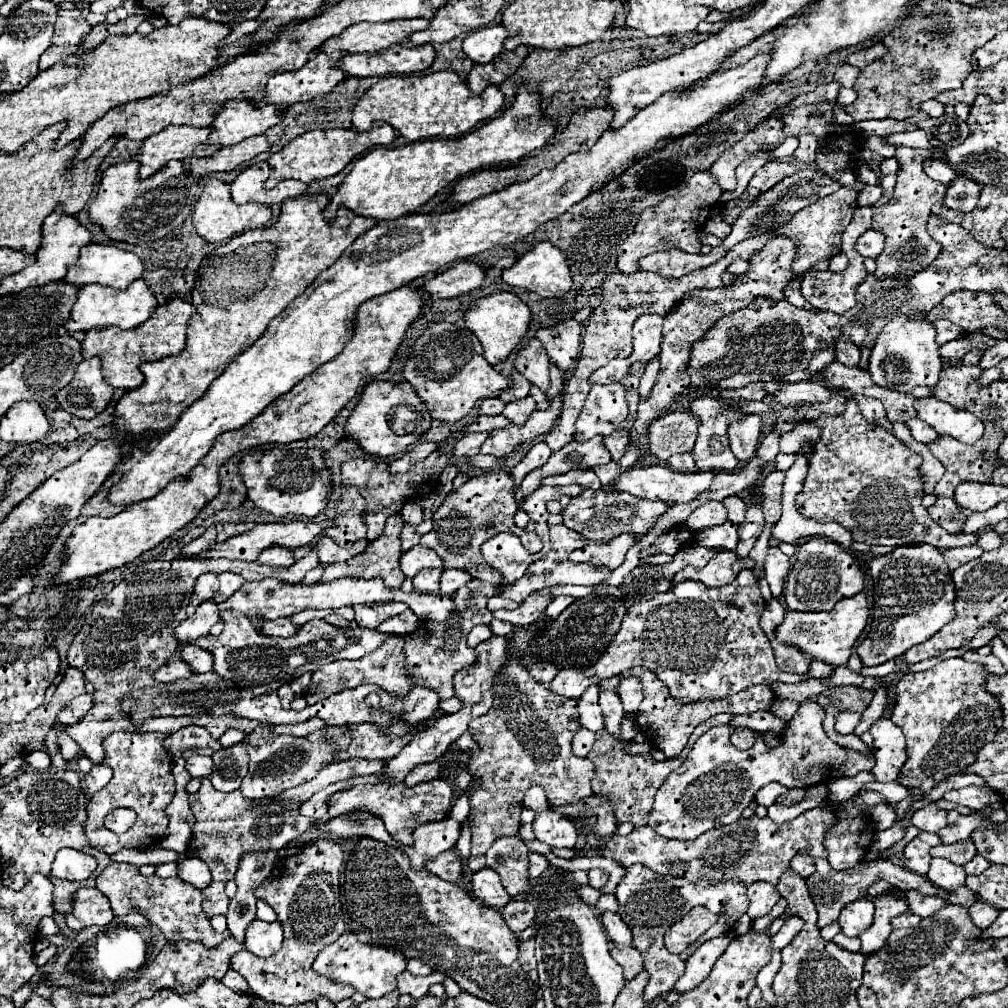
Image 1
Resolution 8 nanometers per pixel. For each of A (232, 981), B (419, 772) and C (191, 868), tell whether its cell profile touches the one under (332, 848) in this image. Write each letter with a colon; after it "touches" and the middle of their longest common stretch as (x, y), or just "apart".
A: touches (243, 978)
B: apart
C: apart

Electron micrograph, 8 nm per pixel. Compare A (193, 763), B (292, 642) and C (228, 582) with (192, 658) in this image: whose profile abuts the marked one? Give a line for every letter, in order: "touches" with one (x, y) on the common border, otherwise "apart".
A: apart
B: touches (209, 652)
C: apart

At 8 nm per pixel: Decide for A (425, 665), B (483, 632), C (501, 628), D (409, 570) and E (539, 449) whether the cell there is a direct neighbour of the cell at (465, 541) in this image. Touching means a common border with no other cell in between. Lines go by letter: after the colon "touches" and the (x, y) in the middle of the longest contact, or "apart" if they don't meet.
A: touches (486, 581)
B: apart
C: apart
D: touches (434, 551)
E: touches (511, 480)

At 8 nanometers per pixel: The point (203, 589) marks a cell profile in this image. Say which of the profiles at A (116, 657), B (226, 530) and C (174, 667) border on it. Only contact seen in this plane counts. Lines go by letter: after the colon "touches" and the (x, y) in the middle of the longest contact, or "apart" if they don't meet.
A: touches (194, 586)
B: apart
C: apart

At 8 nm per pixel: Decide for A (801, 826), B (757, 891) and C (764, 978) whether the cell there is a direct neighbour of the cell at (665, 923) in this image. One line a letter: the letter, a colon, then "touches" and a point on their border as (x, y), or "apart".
A: touches (686, 878)
B: touches (747, 898)
C: apart

